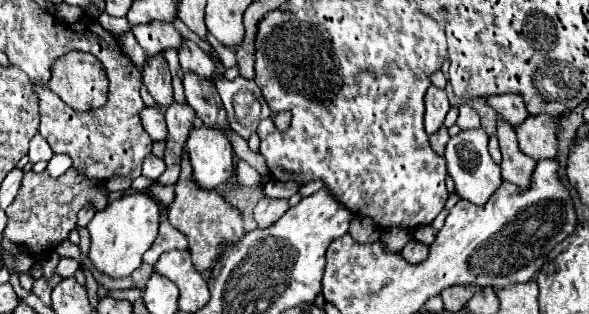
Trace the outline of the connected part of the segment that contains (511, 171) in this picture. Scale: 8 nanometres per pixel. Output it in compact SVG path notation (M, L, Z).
M498 119L496 123L496 137L500 141L500 151L502 151L502 175L506 181L518 185L518 187L528 187L532 171L536 167L534 159L528 159L516 143L516 133L510 123L504 123L504 119Z

